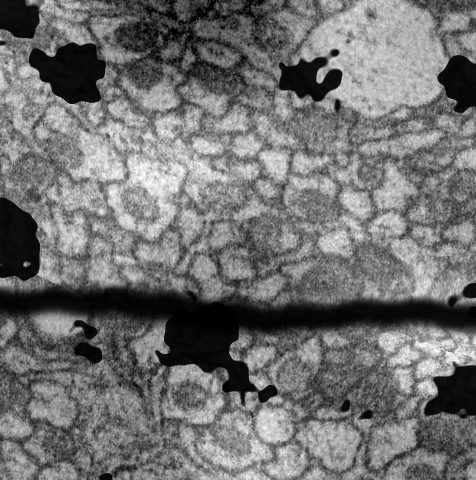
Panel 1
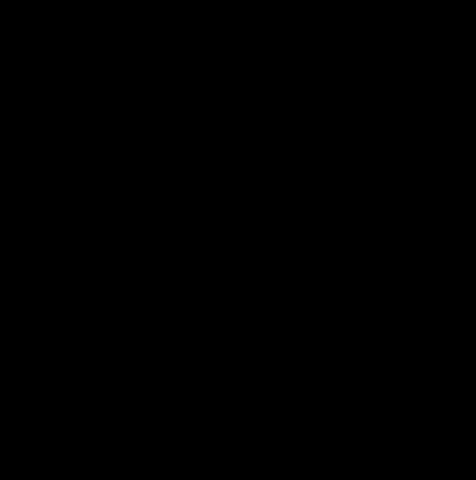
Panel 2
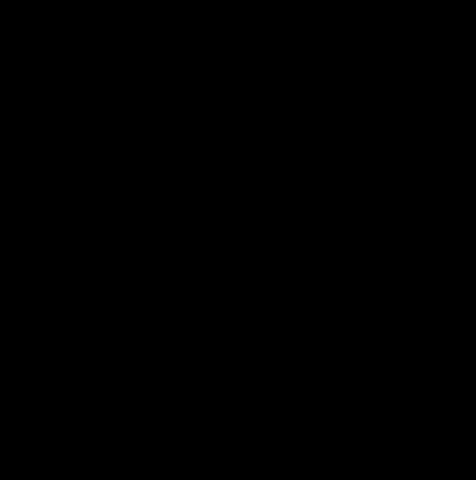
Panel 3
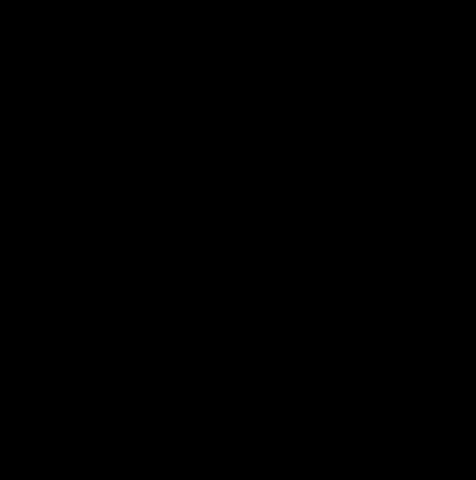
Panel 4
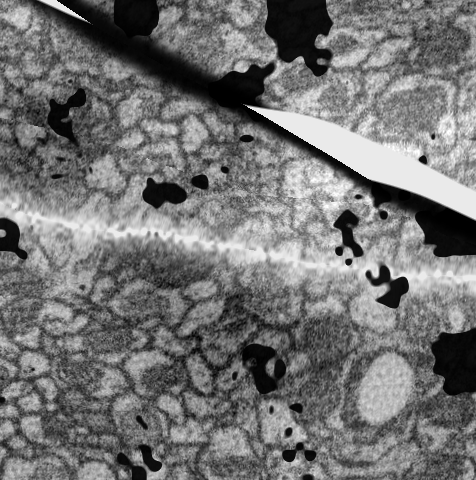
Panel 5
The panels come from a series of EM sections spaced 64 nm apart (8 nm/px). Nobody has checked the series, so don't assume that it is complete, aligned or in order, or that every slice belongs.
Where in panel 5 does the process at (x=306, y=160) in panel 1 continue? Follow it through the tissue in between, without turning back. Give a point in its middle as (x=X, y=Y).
(x=156, y=129)

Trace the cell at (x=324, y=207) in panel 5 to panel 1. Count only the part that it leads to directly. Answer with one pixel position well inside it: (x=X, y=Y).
(x=148, y=201)

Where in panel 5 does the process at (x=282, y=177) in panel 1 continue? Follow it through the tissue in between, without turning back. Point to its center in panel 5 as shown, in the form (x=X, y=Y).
(x=194, y=134)

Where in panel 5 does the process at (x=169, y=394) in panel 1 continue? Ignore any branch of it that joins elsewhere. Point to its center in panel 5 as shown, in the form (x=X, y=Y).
(x=230, y=465)

